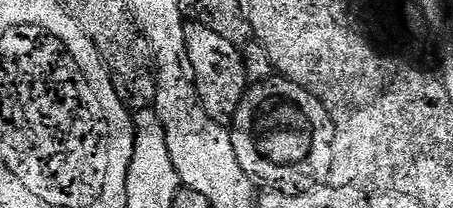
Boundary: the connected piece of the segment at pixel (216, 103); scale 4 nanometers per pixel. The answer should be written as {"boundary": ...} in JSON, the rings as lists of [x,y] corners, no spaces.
{"boundary":[[[191,22],[186,24],[186,44],[188,57],[192,57],[194,83],[198,87],[198,98],[202,100],[204,113],[208,113],[208,117],[220,126],[229,128],[248,86],[241,50],[235,44],[224,41],[220,33],[212,33],[208,25]]]}

